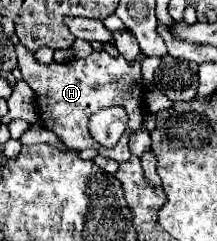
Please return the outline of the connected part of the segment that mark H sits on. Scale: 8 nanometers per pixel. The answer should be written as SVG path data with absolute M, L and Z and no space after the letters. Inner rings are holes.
M22 44L16 46L16 52L18 52L18 66L22 72L22 78L36 94L36 104L38 104L38 112L44 128L52 130L68 148L74 148L74 150L96 148L98 154L116 158L118 162L124 162L132 156L128 150L128 138L132 132L144 126L144 114L146 114L146 104L144 104L146 84L144 84L142 66L140 66L144 60L144 54L138 54L134 62L128 62L124 56L110 56L106 50L102 50L102 52L92 52L88 58L50 62L42 66L34 60L34 54L28 52ZM108 106L124 106L130 118L128 130L124 132L124 136L118 140L114 148L104 148L102 144L98 144L88 130L90 116Z

